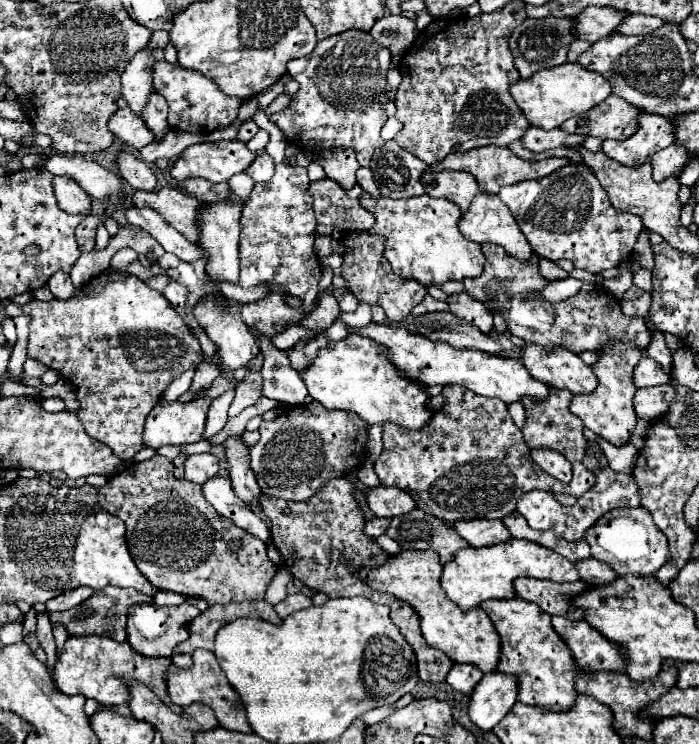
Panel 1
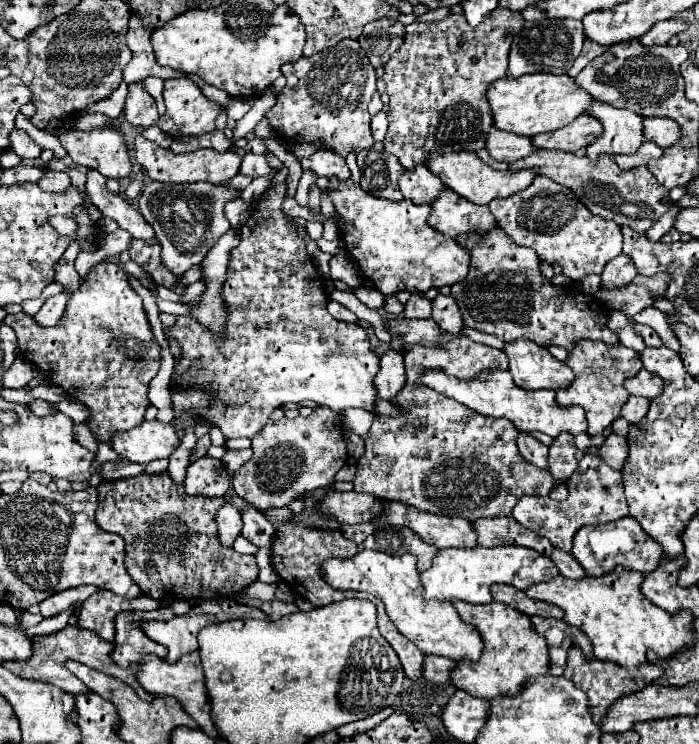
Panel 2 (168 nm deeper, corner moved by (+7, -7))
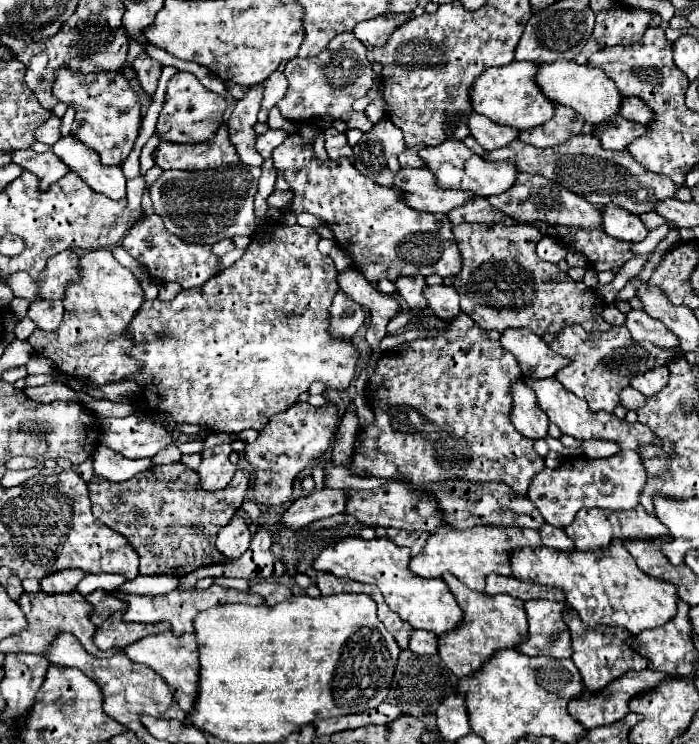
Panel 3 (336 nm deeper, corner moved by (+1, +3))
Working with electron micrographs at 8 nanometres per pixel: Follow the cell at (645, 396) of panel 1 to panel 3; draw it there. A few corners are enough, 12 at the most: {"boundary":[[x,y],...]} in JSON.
{"boundary":[[633,387],[623,389],[621,405],[639,409],[645,405],[643,393]]}

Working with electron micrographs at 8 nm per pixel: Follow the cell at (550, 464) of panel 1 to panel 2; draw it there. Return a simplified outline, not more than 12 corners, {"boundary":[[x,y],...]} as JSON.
{"boundary":[[521,433],[517,447],[527,463],[547,471],[547,445]]}

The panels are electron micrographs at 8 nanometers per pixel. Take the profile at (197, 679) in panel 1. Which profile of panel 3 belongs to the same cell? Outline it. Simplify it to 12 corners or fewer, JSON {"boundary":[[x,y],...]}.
{"boundary":[[193,633],[143,637],[123,651],[169,685],[183,711],[199,691]]}

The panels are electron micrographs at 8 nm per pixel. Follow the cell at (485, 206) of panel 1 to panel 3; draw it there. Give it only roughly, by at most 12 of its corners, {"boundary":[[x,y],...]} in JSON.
{"boundary":[[399,169],[393,185],[411,209],[449,213],[473,197],[439,187],[429,169]]}

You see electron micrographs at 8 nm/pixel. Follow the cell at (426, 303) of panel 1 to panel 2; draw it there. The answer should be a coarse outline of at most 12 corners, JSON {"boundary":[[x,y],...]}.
{"boundary":[[413,293],[405,317],[429,319],[431,301]]}

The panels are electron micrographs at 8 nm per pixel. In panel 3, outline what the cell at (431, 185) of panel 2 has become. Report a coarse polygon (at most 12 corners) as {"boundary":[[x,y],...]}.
{"boundary":[[407,147],[403,151],[405,165],[423,167],[417,155],[419,147]]}

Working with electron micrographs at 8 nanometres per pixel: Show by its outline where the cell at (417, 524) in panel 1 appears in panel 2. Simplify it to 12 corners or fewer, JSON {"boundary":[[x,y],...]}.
{"boundary":[[375,527],[365,549],[387,555],[413,553],[425,571],[437,547],[409,527]]}

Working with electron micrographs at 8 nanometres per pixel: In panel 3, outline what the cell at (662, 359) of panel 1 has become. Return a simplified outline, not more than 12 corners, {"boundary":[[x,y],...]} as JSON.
{"boundary":[[605,305],[603,319],[609,325],[623,325],[625,315],[615,305]]}

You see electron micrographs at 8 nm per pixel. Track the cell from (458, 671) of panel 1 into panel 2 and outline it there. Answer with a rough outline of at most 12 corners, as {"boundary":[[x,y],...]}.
{"boundary":[[425,657],[423,677],[435,685],[449,683],[455,661]]}

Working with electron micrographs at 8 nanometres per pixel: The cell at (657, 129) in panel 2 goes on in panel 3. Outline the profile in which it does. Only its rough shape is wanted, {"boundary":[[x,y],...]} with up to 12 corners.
{"boundary":[[623,97],[619,115],[647,125],[651,109],[639,97]]}

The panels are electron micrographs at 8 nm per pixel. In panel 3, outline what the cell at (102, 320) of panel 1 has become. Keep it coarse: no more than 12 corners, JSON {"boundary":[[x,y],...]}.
{"boundary":[[109,249],[79,257],[65,315],[29,343],[97,385],[139,371],[127,335],[145,301]]}

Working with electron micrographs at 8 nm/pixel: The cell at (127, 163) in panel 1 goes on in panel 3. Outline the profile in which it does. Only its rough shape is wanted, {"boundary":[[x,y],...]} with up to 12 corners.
{"boundary":[[61,69],[51,91],[75,107],[71,135],[123,165],[141,103],[121,71]]}

